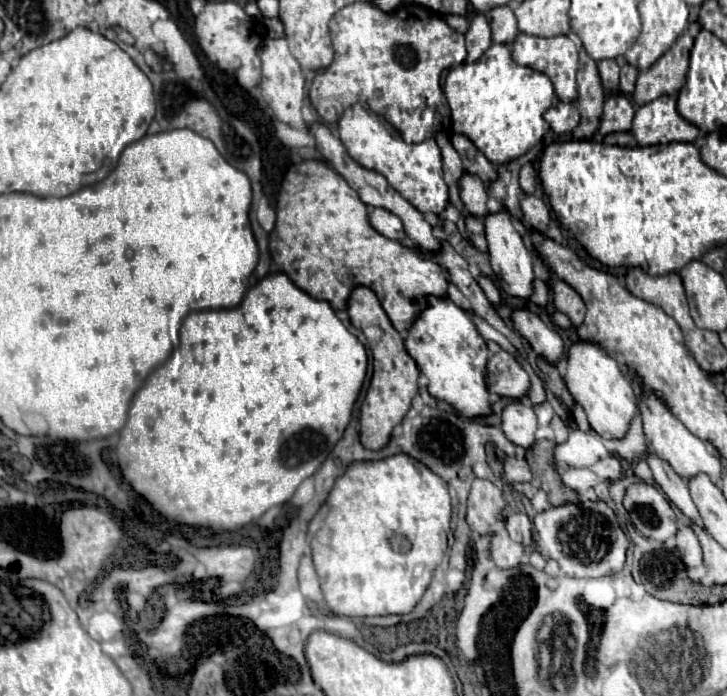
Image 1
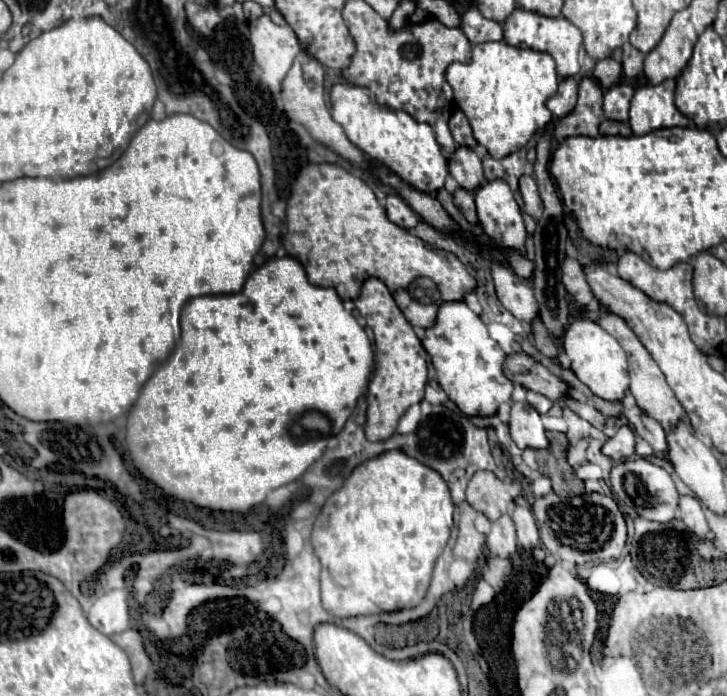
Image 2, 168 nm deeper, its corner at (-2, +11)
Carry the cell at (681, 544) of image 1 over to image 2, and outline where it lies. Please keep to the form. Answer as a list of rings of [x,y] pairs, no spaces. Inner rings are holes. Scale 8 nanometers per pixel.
[[[680,496],[678,516],[686,522],[686,526],[688,526],[698,538],[706,538],[708,524],[706,524],[706,518],[704,518],[702,502],[700,502],[698,498],[694,498],[694,496]]]

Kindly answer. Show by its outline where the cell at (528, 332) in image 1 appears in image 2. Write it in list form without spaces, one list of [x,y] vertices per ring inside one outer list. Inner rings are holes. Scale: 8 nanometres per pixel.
[[[494,262],[490,268],[492,268],[492,280],[498,300],[504,304],[504,308],[508,308],[508,312],[512,312],[518,320],[532,322],[538,314],[538,308],[528,282],[514,276],[510,268],[498,262]]]

